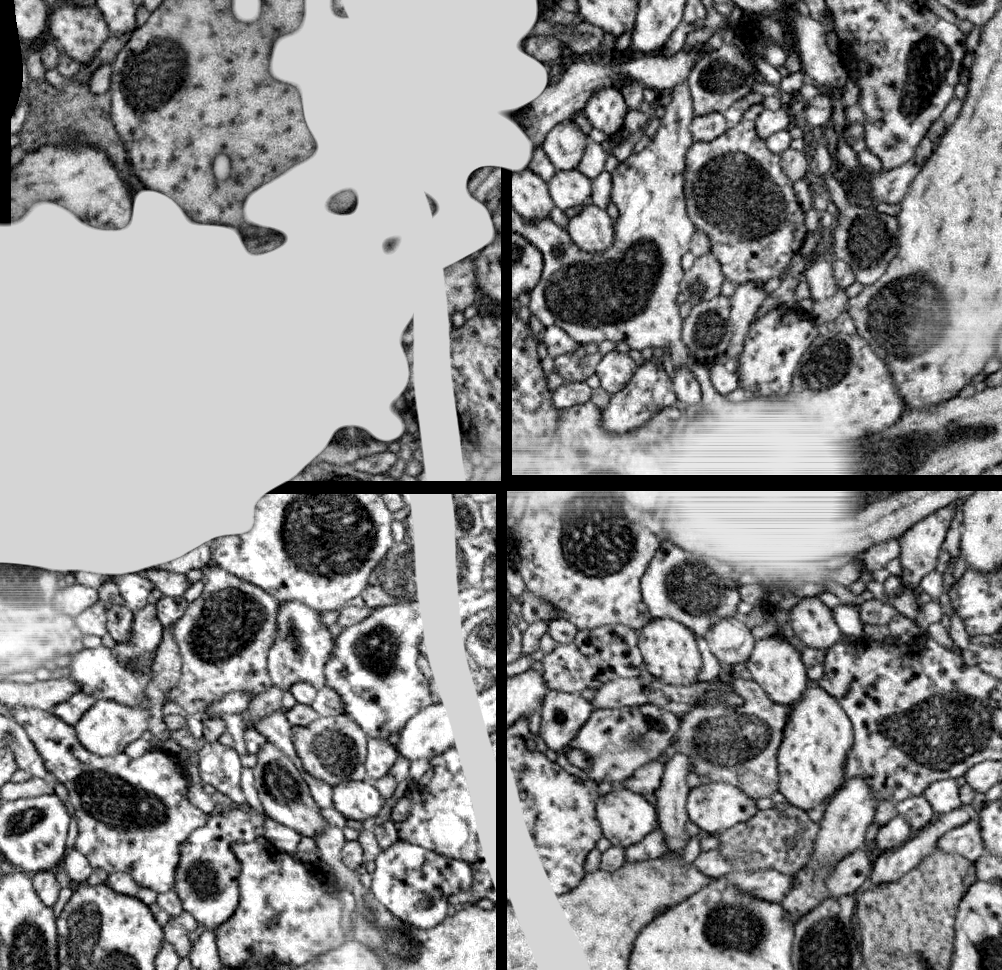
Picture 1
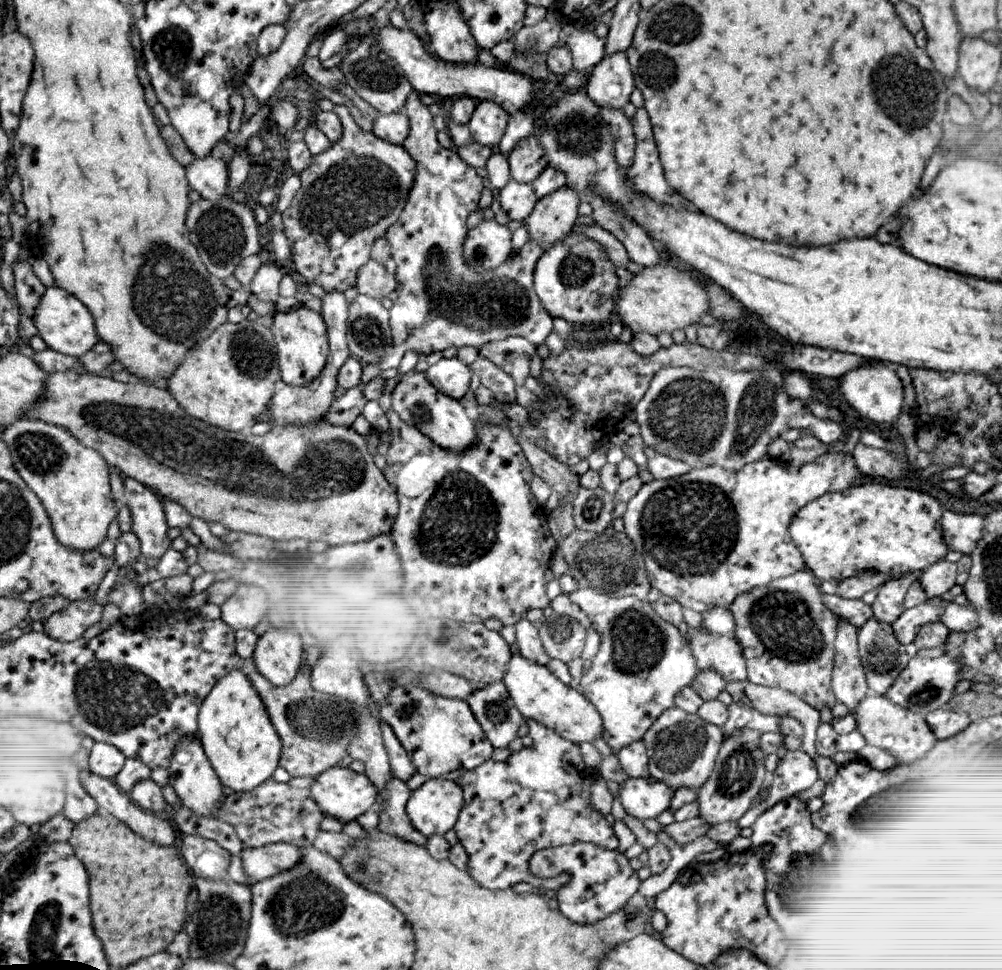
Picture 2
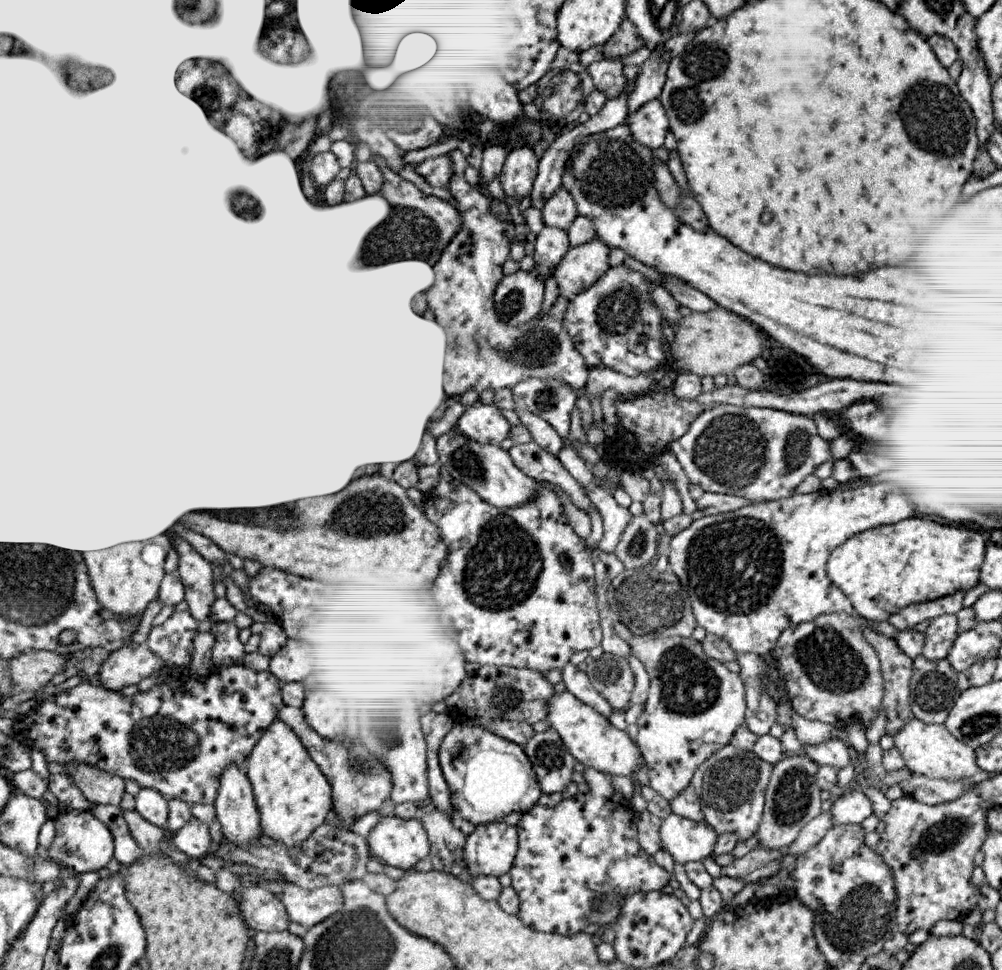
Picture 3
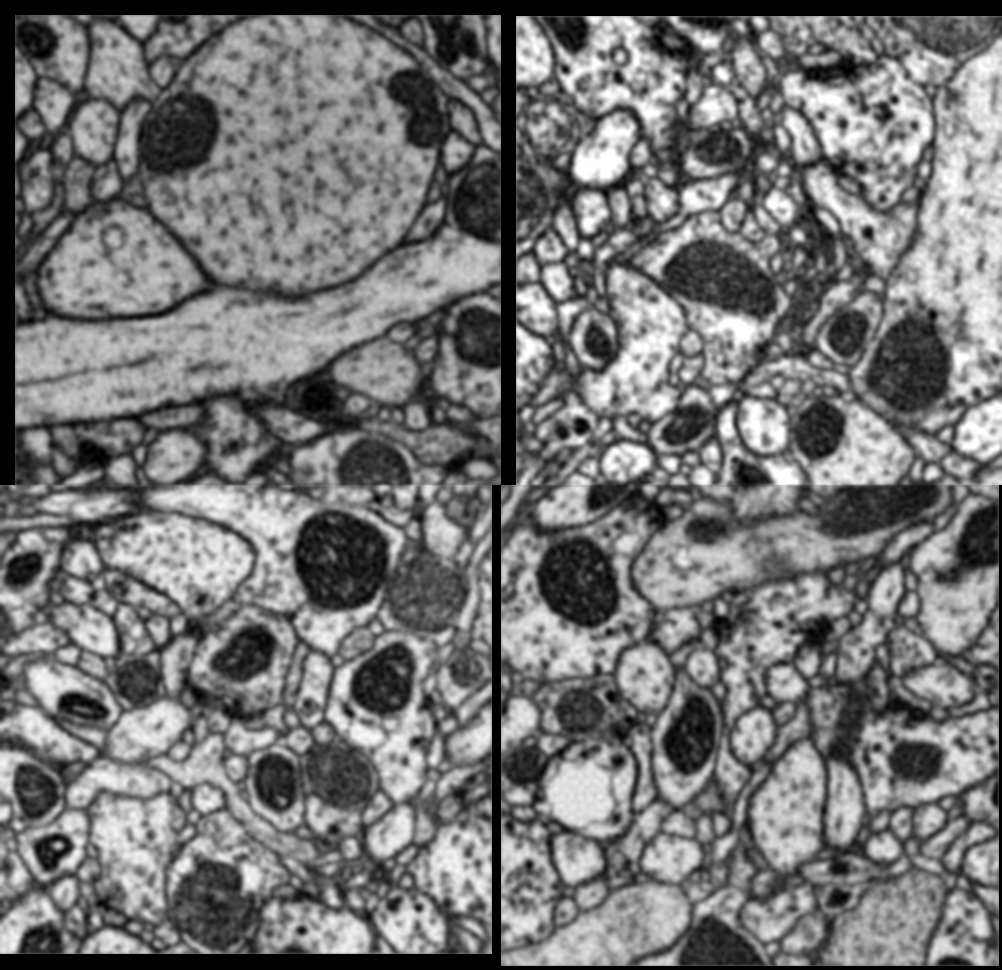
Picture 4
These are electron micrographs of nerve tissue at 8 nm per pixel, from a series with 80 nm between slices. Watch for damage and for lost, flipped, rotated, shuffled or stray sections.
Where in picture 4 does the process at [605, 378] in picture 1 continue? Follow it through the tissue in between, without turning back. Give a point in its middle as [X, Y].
[623, 462]

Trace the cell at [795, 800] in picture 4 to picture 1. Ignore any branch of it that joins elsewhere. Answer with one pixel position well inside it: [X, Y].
[808, 762]

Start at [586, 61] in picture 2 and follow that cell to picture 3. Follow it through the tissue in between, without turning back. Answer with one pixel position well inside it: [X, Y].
[607, 74]

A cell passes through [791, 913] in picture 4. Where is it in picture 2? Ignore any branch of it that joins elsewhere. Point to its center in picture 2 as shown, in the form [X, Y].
[261, 864]

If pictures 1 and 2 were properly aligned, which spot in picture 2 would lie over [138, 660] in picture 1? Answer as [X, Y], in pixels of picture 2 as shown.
[878, 668]

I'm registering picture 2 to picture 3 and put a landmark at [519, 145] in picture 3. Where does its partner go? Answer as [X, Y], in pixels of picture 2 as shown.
[485, 103]

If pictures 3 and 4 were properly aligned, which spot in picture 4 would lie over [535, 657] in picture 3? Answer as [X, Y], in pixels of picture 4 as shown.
[544, 667]

